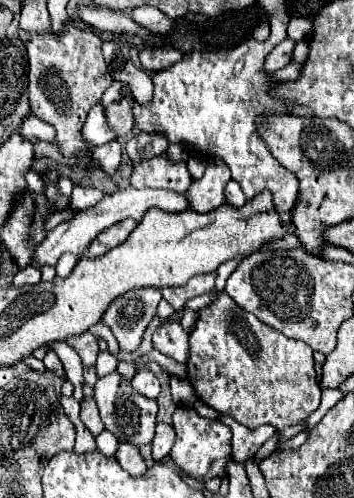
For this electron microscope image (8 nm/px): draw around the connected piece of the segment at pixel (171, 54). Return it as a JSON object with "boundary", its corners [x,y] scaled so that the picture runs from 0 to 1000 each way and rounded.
{"boundary":[[[404,96],[393,104],[393,120],[410,141],[460,141],[489,133],[494,124],[511,120],[511,104],[494,96]]]}

